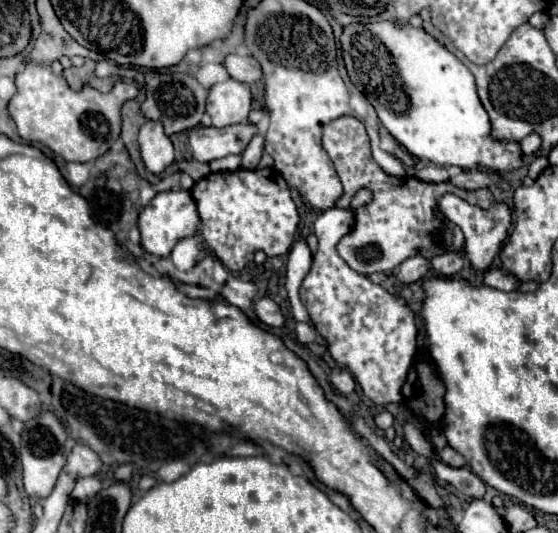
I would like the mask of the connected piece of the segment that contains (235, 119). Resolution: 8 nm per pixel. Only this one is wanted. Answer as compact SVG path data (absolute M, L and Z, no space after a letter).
M229 78L227 82L215 84L209 90L207 114L211 116L213 126L223 128L245 122L249 112L251 112L251 90L247 84Z

